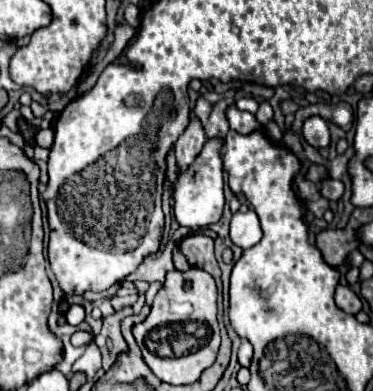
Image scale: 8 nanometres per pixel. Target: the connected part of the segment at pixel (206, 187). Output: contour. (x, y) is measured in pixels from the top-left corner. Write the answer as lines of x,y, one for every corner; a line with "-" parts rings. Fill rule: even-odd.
208,138
204,142
202,152
196,160
186,168
178,170
174,182
174,216
180,226
202,230
210,224
216,224
222,218
224,210
224,178
222,178
222,138

